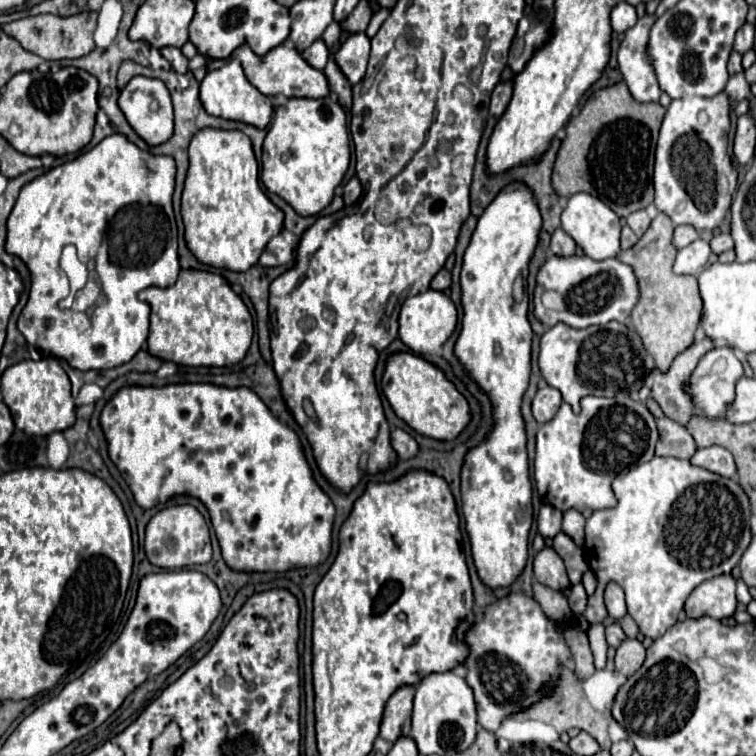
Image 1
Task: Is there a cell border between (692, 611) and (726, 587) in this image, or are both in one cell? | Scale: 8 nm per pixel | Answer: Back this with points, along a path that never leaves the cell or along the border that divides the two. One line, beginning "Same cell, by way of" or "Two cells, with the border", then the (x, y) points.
Same cell, by way of (726, 589)

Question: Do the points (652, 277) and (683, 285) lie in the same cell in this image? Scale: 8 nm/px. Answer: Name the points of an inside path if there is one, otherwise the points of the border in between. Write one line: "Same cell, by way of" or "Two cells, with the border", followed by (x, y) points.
Same cell, by way of (668, 284)

